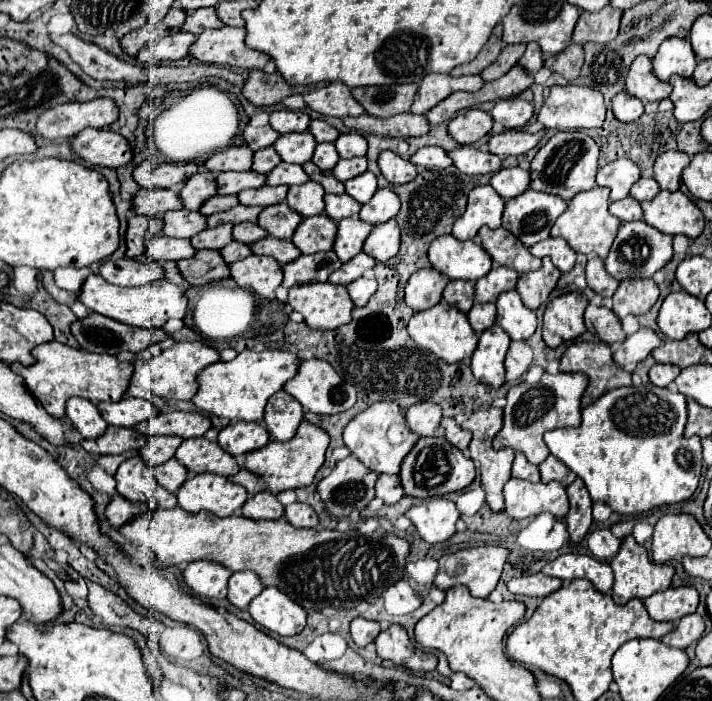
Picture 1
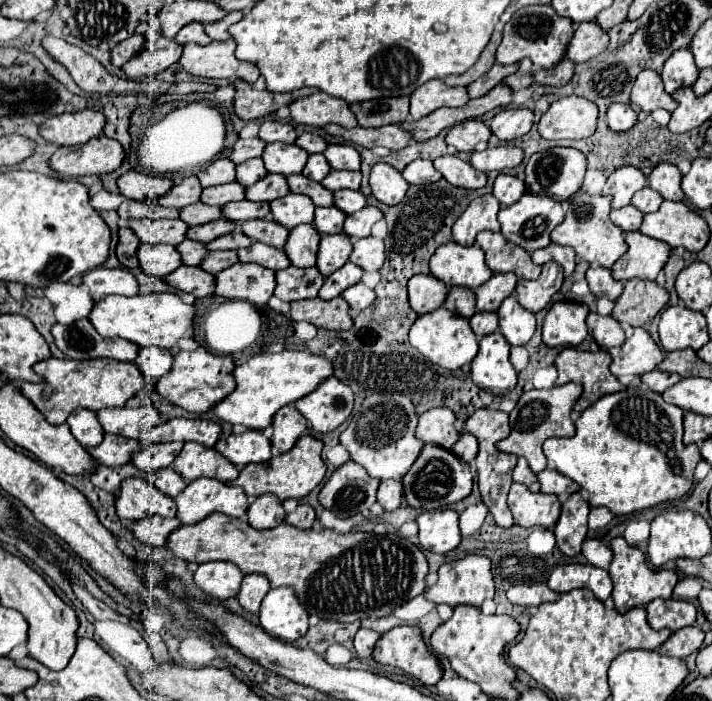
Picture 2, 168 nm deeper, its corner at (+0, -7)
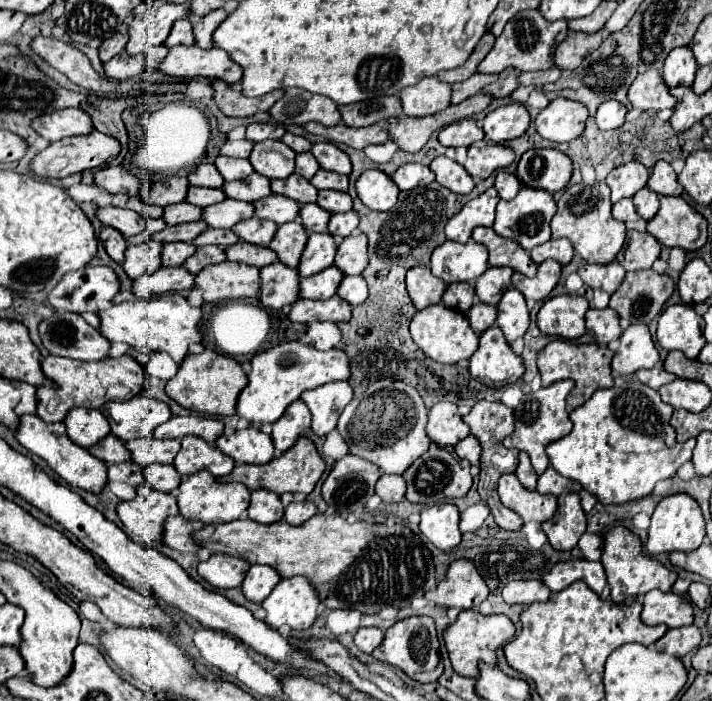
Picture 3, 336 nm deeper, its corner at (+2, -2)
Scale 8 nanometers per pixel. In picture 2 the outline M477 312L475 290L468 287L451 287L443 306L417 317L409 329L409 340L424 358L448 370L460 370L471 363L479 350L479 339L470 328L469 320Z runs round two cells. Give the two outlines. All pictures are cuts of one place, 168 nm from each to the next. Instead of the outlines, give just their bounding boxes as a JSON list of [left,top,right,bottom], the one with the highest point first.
[[443,287,477,320],[409,306,479,370]]

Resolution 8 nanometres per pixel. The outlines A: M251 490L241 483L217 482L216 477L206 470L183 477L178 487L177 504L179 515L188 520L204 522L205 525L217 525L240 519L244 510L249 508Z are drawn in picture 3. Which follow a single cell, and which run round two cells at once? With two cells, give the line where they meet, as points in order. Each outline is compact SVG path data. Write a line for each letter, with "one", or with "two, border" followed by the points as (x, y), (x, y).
A: one

